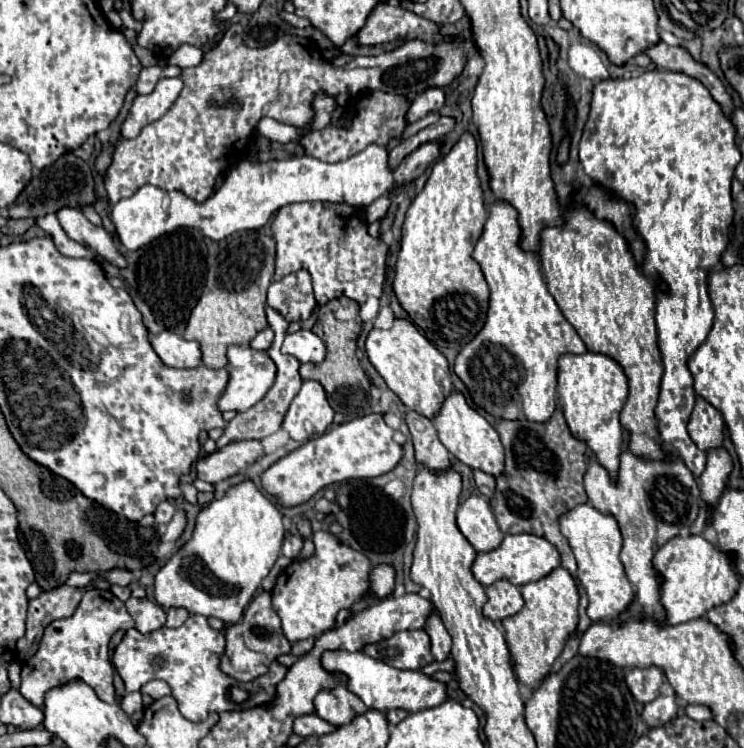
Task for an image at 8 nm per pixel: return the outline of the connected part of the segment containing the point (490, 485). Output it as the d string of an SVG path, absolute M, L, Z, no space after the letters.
M474 471L474 481L476 481L476 487L480 489L480 493L482 493L486 499L492 499L492 497L494 497L496 481L494 481L492 475L482 473L482 471Z

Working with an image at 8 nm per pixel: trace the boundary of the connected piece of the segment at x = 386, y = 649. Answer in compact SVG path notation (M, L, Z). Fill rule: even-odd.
M424 629L400 631L390 639L364 647L364 653L380 659L396 669L420 669L434 661L430 651L430 637Z

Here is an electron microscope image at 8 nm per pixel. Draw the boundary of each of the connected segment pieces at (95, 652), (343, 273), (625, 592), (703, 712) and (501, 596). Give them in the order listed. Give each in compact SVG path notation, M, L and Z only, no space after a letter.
M88 589L76 613L68 619L60 619L48 625L36 655L22 663L22 697L30 701L34 707L44 709L44 695L50 689L80 679L86 685L90 685L102 701L114 703L114 667L110 663L108 643L114 631L126 631L130 627L134 627L134 621L126 611L124 601L120 601L106 589Z
M294 203L278 209L272 221L272 235L278 245L274 281L306 269L312 275L318 305L340 297L350 297L358 303L368 297L382 297L388 245L370 237L360 215L360 209L348 203Z
M590 503L578 505L560 517L560 529L568 539L574 557L578 561L578 581L586 589L588 595L588 617L592 621L616 619L622 615L630 603L634 601L634 589L624 575L624 565L620 561L622 551L622 535L614 517L596 511Z
M684 705L684 713L694 721L706 721L712 717L710 709L704 705Z
M500 579L488 585L486 595L488 595L488 601L484 605L484 615L492 621L502 621L506 617L512 617L524 605L520 589L512 585L508 579Z

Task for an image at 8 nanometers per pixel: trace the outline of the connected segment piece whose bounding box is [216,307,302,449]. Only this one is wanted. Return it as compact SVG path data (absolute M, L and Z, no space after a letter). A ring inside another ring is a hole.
M270 307L266 309L266 315L268 315L268 325L270 325L270 327L274 329L274 333L276 333L274 343L272 343L270 349L268 349L268 355L272 357L272 361L274 361L276 367L278 367L276 381L274 381L274 385L270 387L270 391L266 393L264 399L260 399L260 401L258 401L254 407L250 407L248 411L236 413L236 417L234 417L234 419L228 423L228 427L224 429L224 435L216 441L218 449L222 449L224 445L228 445L228 443L232 443L232 441L264 439L264 437L272 435L274 431L278 431L280 425L282 425L282 421L284 421L284 415L286 415L286 411L288 411L290 401L292 401L294 395L300 391L300 385L302 385L302 377L300 377L300 373L298 373L300 363L296 361L296 357L292 357L292 355L284 355L284 353L280 351L282 341L284 341L284 335L286 335L286 327L288 327L288 323L284 321L282 315L278 315L278 313L276 313L274 309L270 309Z

